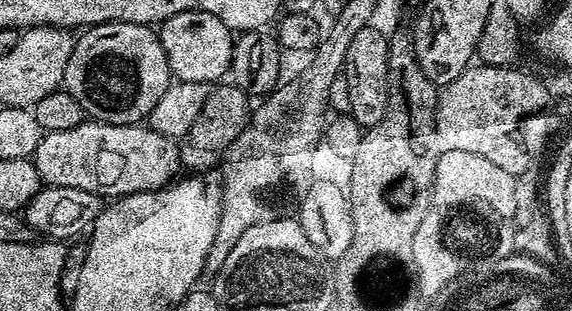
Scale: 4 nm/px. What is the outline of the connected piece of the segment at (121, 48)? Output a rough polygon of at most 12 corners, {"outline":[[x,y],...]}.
{"outline":[[98,23],[64,89],[99,123],[141,124],[172,76],[158,31]]}

